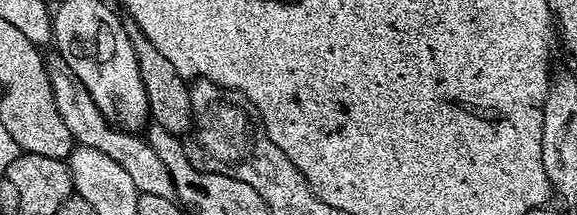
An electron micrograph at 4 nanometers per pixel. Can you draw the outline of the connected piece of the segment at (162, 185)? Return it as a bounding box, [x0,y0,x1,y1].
[45,53,171,197]

